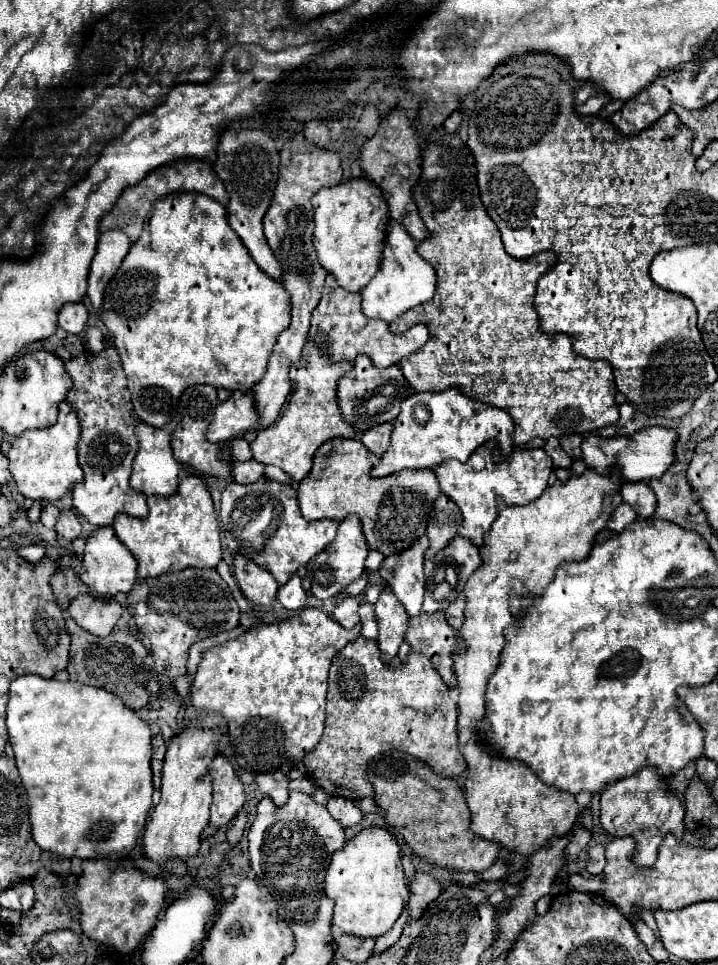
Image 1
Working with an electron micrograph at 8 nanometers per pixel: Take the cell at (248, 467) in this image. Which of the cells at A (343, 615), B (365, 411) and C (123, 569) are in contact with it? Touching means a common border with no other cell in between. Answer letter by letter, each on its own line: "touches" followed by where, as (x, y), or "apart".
A: apart
B: apart
C: apart

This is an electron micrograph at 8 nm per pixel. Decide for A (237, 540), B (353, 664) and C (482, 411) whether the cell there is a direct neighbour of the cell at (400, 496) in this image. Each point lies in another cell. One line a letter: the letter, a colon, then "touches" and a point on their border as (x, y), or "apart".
A: touches (303, 514)
B: apart
C: touches (396, 471)

